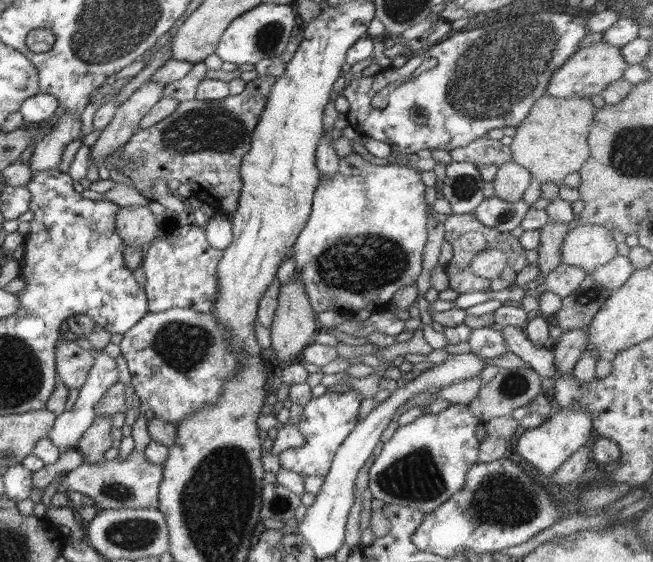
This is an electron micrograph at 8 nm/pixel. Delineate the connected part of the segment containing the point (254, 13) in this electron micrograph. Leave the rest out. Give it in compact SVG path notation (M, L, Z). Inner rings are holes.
M262 4L238 16L224 30L215 53L232 64L256 65L262 59L279 57L288 44L292 28L296 26L296 9L289 4Z

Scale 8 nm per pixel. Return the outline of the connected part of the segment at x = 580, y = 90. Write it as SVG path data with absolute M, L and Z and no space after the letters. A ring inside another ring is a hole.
M604 41L598 44L582 47L568 58L566 64L552 76L546 94L556 98L582 97L601 95L601 93L616 80L622 79L630 65L624 60L620 47Z

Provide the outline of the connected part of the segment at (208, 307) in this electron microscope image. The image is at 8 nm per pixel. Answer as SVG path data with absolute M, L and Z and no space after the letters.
M191 223L184 224L184 230L174 244L164 234L152 241L141 262L146 276L148 311L159 313L170 308L191 308L196 312L212 313L212 304L216 302L218 294L216 268L222 254L223 250L208 243L204 227Z

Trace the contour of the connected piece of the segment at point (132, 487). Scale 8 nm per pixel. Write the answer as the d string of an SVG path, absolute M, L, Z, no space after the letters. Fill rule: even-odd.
M126 386L124 396L129 403L129 408L138 409L138 419L132 424L135 450L124 459L120 459L118 456L112 461L105 460L102 465L84 463L73 468L65 474L60 488L64 492L78 492L90 497L93 499L98 512L108 509L157 509L159 504L159 487L164 480L163 466L148 461L144 455L146 446L151 442L151 437L147 432L144 407L142 407L132 386Z

